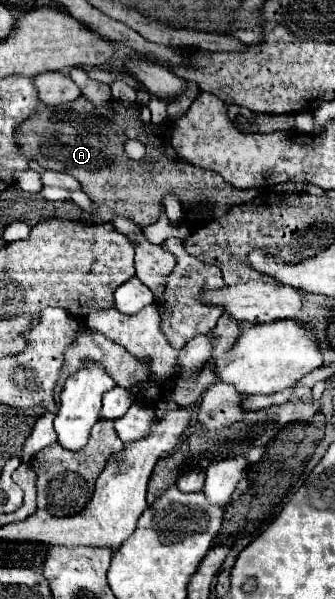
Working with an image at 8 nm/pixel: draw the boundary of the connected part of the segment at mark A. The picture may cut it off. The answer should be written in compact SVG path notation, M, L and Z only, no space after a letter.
M78 96L74 102L62 106L46 106L40 102L34 114L18 126L16 144L28 160L36 160L42 168L74 176L96 204L94 214L90 214L94 222L112 222L116 216L124 216L144 228L160 218L162 198L166 194L178 194L184 208L188 208L190 202L208 198L212 202L212 216L216 218L262 192L262 188L238 190L222 180L220 174L180 160L170 146L170 120L164 124L150 122L150 152L146 152L142 160L130 160L124 152L124 144L130 138L138 140L140 130L138 104L126 106L118 100L110 100L108 104L94 106Z

